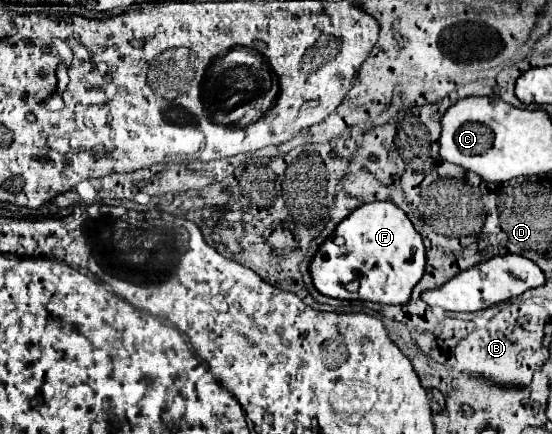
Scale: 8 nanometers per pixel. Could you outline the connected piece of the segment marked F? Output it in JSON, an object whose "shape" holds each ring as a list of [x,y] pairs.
{"shape":[[[391,202],[363,204],[337,224],[335,234],[345,238],[343,246],[321,244],[309,264],[313,286],[321,294],[381,304],[409,302],[411,290],[425,270],[425,246],[403,210]]]}

